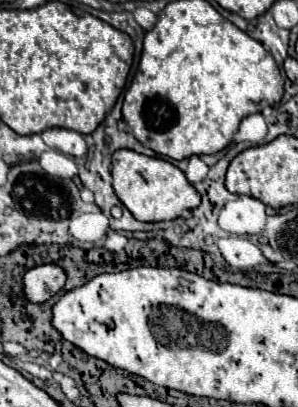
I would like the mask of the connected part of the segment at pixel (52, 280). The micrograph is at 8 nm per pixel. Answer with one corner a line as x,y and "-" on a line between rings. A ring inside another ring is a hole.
42,263
28,269
22,277
24,297
30,303
44,303
66,283
66,271
56,263

